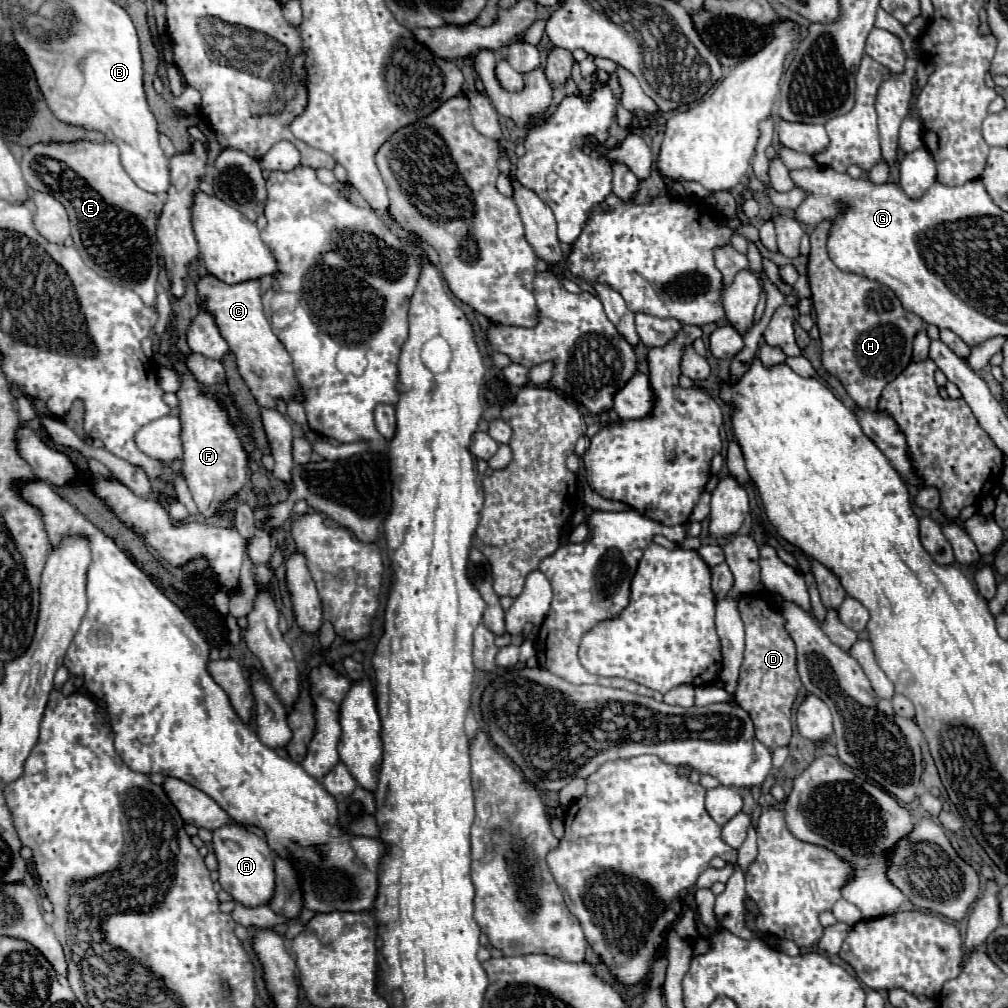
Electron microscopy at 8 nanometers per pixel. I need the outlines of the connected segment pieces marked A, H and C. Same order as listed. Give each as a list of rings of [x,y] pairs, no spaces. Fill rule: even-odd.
[[[229,824],[213,830],[213,850],[219,862],[219,884],[233,896],[235,902],[257,908],[271,902],[275,894],[275,858],[267,842],[255,834],[245,832],[239,824]]]
[[[823,220],[811,232],[811,254],[807,278],[817,312],[817,328],[821,336],[821,360],[853,398],[859,408],[875,410],[883,388],[897,378],[911,362],[913,336],[925,322],[905,310],[891,288],[865,276],[839,270],[827,256],[827,238],[831,222]]]
[[[207,274],[197,280],[199,296],[205,296],[207,310],[215,316],[221,336],[229,344],[229,350],[237,358],[237,370],[243,376],[245,384],[249,386],[251,394],[255,396],[261,408],[277,408],[277,402],[283,400],[285,404],[295,400],[303,402],[301,384],[295,378],[293,360],[281,340],[271,330],[271,324],[263,312],[261,304],[261,284],[257,280],[241,282],[241,284],[225,284],[215,276]]]

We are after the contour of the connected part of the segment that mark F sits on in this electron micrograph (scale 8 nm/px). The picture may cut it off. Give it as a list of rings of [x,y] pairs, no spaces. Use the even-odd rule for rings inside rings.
[[[175,360],[175,370],[179,372],[183,384],[177,392],[181,408],[181,440],[183,440],[183,476],[193,494],[199,512],[205,518],[213,518],[225,502],[229,502],[247,482],[247,454],[241,446],[237,430],[233,430],[225,408],[209,394],[203,394],[199,382],[185,370],[183,362]]]

